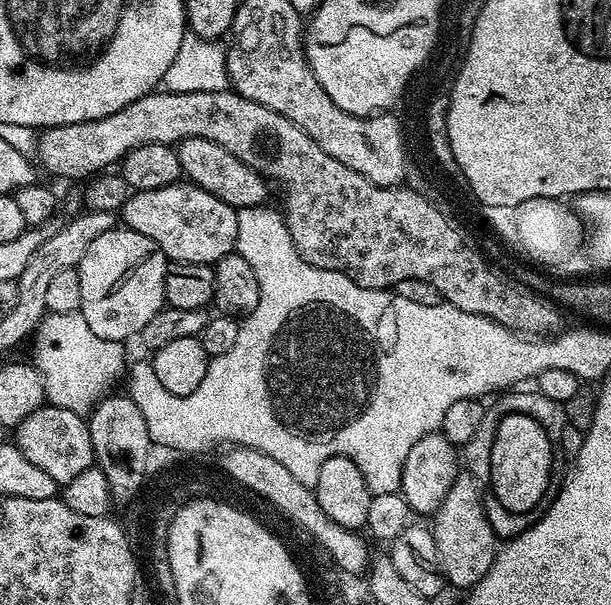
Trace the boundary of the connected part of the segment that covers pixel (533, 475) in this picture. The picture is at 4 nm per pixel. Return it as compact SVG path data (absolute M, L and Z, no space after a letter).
M505 414L497 426L490 459L490 490L504 510L524 514L536 510L550 480L553 444L542 424L528 415Z

